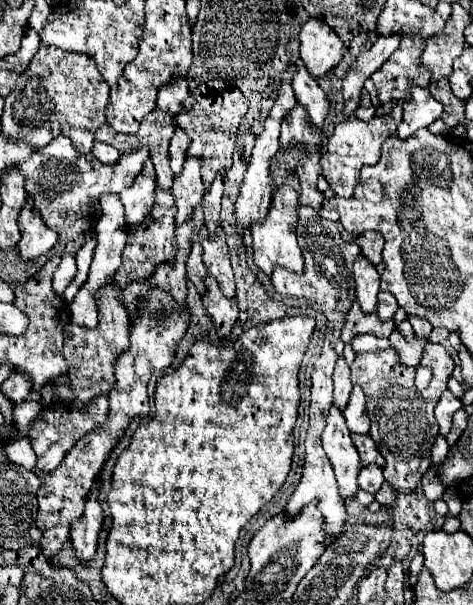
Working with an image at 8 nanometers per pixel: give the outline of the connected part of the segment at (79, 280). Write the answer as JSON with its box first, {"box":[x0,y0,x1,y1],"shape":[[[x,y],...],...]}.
{"box":[62,231,96,303],"shape":[[[86,231],[85,235],[85,244],[76,254],[76,264],[78,267],[78,273],[74,278],[74,283],[70,283],[70,287],[62,293],[62,299],[66,301],[66,303],[70,303],[72,299],[74,299],[74,295],[76,295],[76,291],[82,287],[85,283],[89,268],[92,261],[93,251],[96,247],[96,239],[93,235],[92,231]]]}

